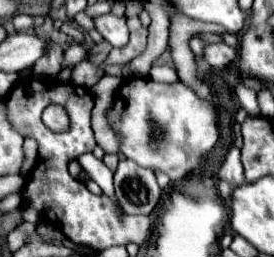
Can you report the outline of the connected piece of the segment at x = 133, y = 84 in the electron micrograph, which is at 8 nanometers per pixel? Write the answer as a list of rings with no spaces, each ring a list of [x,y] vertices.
[[[150,78],[126,80],[118,88],[118,100],[122,106],[116,106],[114,96],[112,108],[106,110],[108,124],[120,140],[118,152],[138,166],[164,172],[170,182],[178,182],[198,170],[202,156],[218,142],[214,104],[210,100],[202,102],[182,82],[160,84]]]

